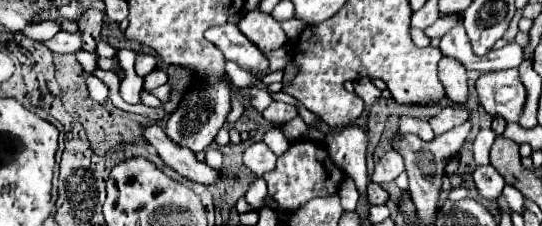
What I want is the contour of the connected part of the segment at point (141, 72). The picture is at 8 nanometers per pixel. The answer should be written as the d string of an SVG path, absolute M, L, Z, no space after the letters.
M139 54L135 62L135 72L137 76L147 76L157 68L157 58L153 54Z

